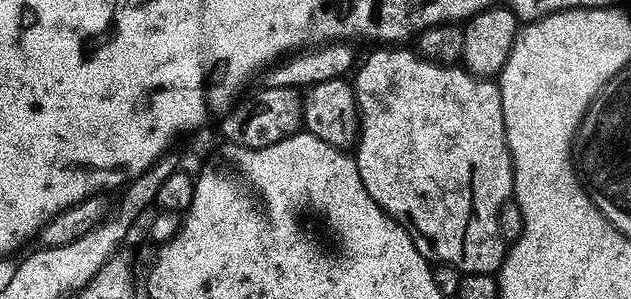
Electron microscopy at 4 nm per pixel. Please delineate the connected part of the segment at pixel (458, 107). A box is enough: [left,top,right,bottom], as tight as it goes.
[353,46,515,274]

